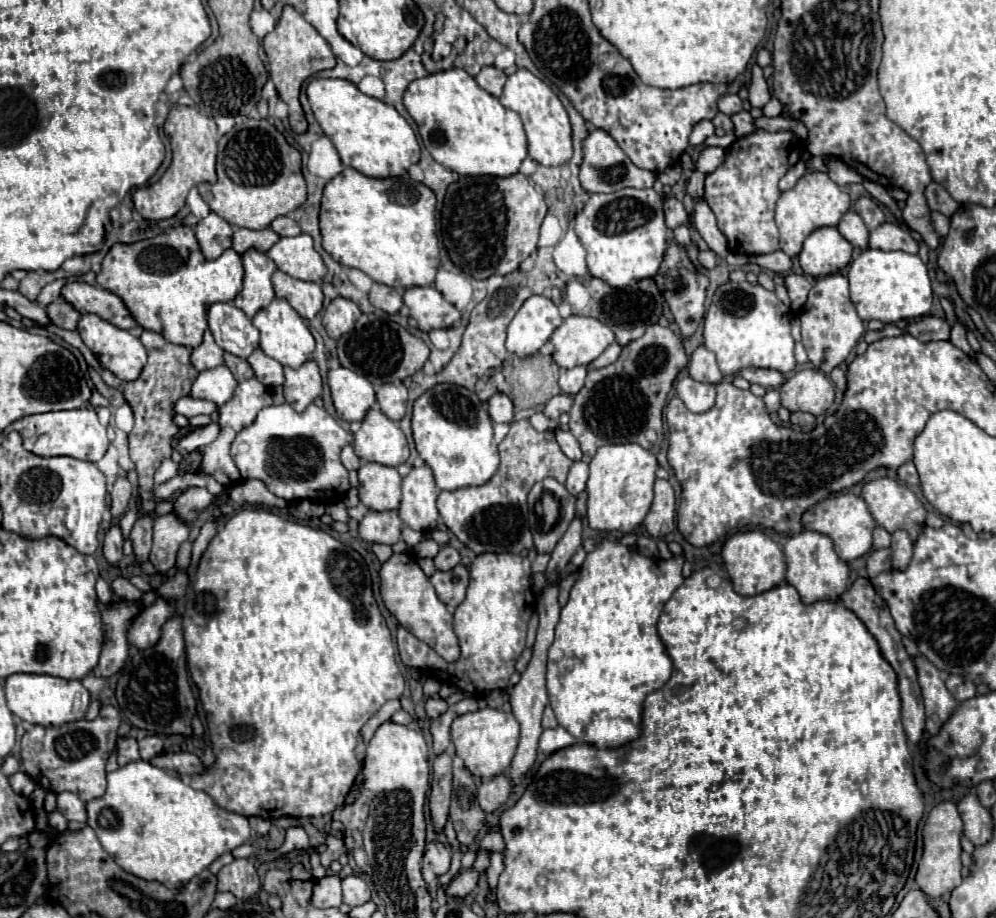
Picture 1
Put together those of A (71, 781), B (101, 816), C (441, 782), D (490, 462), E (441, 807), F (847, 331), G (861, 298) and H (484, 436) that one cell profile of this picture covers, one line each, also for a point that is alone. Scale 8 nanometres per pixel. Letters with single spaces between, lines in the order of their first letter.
A
B
C E
D H
F
G

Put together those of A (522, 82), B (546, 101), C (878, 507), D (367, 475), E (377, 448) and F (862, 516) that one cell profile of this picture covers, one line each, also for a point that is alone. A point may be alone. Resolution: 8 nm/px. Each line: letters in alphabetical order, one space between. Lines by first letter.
A B
C
D
E
F

